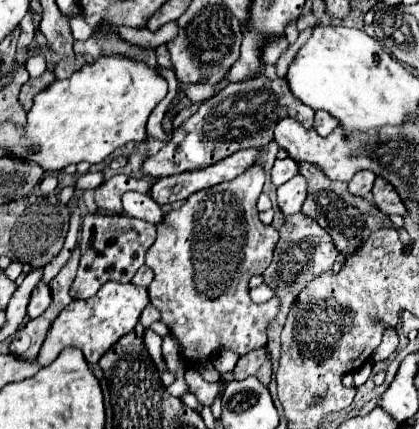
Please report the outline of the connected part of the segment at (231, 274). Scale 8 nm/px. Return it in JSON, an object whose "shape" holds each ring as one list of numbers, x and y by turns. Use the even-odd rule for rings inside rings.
{"shape":[[254,165,254,169,248,169,242,177,190,195,180,209,170,209,156,225,158,237,146,253,146,265,154,269,154,281,148,287,150,303,160,311,160,321,166,323,170,333,178,339,182,357,190,367,200,365,204,359,212,359,220,351,246,355,268,343,268,325,278,315,280,301,272,297,266,303,254,303,248,287,250,277,262,273,270,265,280,237,278,229,258,219,256,201,262,193,262,185,264,171,260,165]]}

